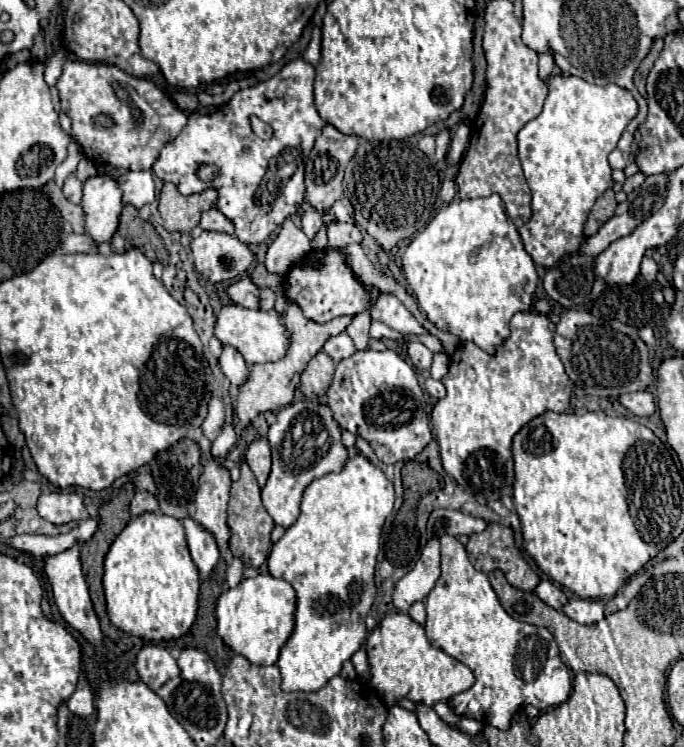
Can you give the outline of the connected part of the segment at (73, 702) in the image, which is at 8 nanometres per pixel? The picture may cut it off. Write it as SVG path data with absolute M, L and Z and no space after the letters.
M85 672L79 674L77 690L67 698L65 704L73 714L77 714L81 718L87 718L93 712L93 692L91 692L91 686L89 686Z

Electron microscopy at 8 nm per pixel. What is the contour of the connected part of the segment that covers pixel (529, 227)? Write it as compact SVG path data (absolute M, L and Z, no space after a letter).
M551 76L543 112L517 134L525 178L533 186L533 216L519 228L521 240L535 264L553 266L583 242L583 224L597 196L613 186L607 154L617 146L625 126L637 114L629 90L617 84L595 86L575 76Z

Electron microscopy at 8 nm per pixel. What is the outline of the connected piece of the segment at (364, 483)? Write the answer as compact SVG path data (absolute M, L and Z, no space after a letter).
M351 454L341 472L325 474L305 488L297 522L285 530L283 538L277 544L273 544L267 560L271 576L287 580L297 592L295 630L277 660L283 676L283 692L317 692L331 678L335 678L341 672L343 662L347 662L363 646L367 636L363 618L369 614L377 592L373 572L379 552L381 528L393 510L393 502L395 494L391 480L387 480L383 470L369 462L369 458L363 454Z

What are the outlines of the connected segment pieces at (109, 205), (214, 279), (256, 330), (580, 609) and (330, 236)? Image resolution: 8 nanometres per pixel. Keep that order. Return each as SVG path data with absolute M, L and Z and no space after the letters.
M107 174L93 176L85 182L83 188L83 210L85 210L85 228L95 242L109 242L117 230L119 214L123 208L121 188L117 180Z
M201 232L191 242L195 270L211 284L237 280L253 264L251 250L237 236L223 232Z
M225 304L221 308L221 312L217 314L217 324L215 324L215 338L225 344L225 346L233 346L241 352L241 356L245 358L245 362L249 366L257 364L257 362L269 362L269 360L279 360L289 346L289 338L287 338L287 330L283 326L283 320L277 316L275 310L265 312L265 310L247 310L239 304Z
M569 600L567 606L563 606L563 614L567 614L571 620L579 624L595 624L603 620L605 602L603 600Z
M327 208L321 212L321 220L323 220L325 228L327 228L327 240L329 240L327 250L343 252L347 244L361 242L361 232L357 230L357 226L355 224L349 226L349 224L339 222Z

